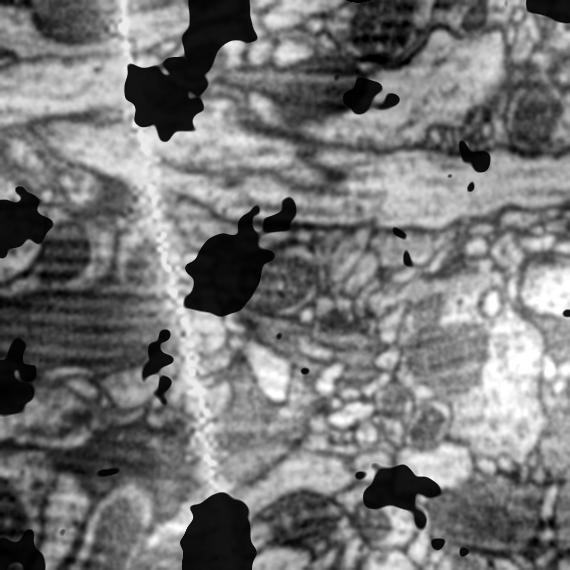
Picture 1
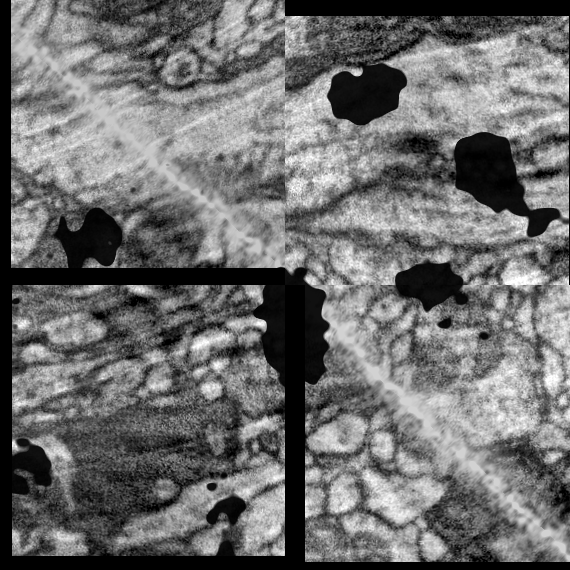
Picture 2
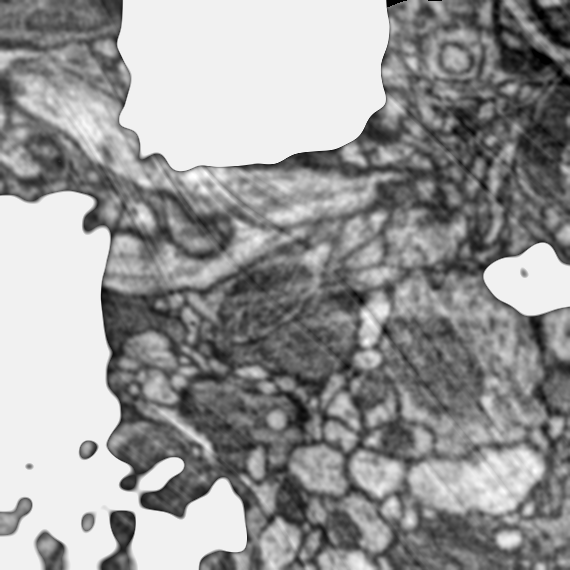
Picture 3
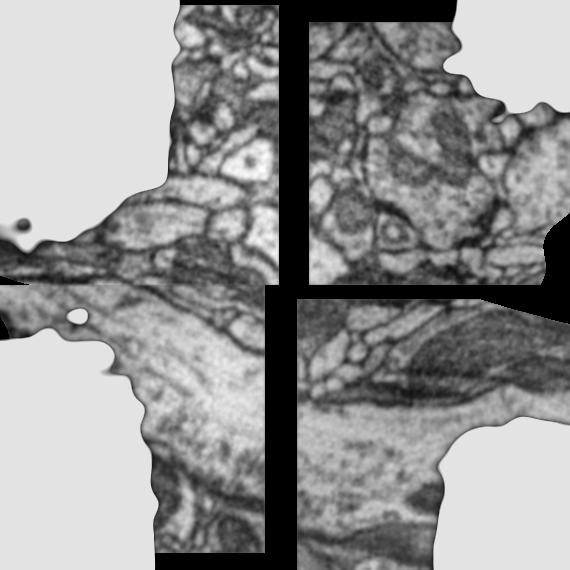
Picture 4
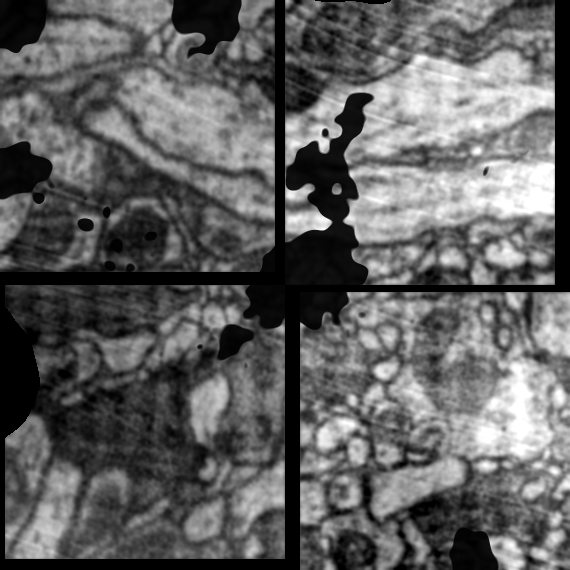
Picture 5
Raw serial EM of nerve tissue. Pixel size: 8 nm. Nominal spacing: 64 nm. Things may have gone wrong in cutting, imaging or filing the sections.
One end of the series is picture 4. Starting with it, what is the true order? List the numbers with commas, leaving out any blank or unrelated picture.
4, 2, 5, 1, 3

